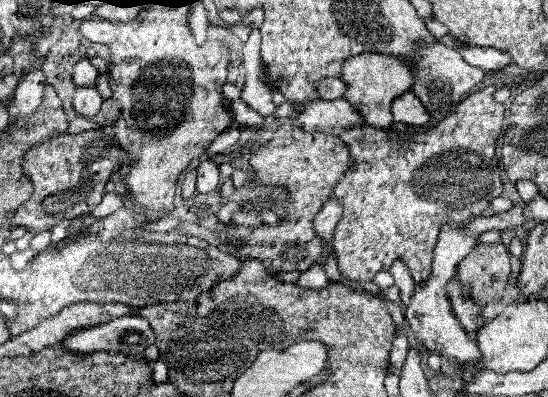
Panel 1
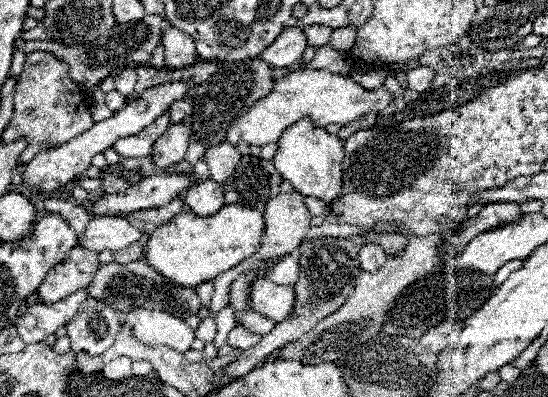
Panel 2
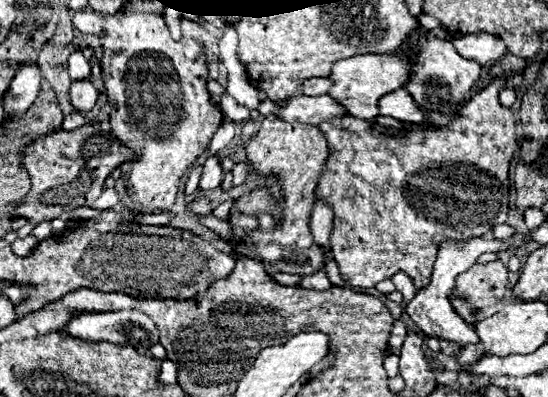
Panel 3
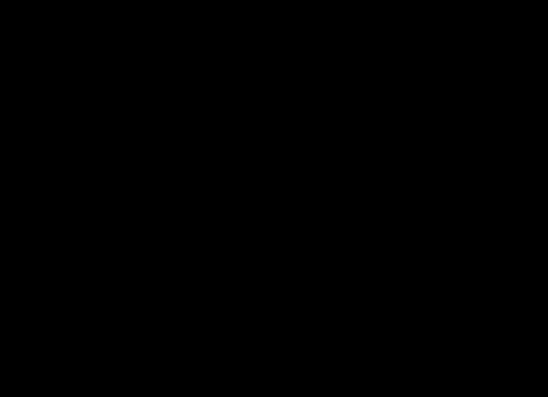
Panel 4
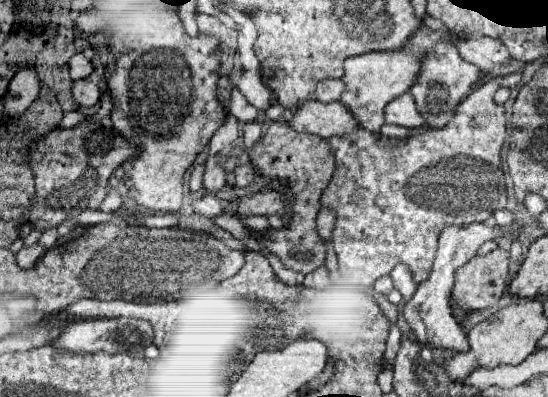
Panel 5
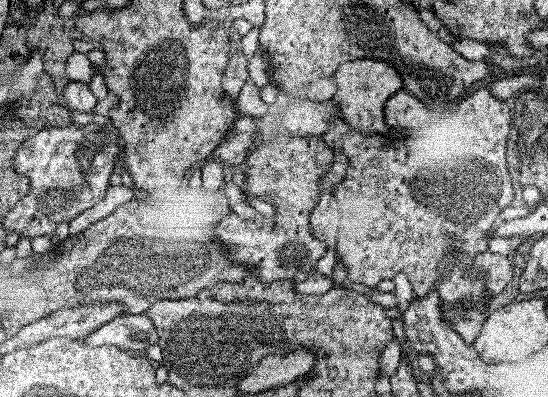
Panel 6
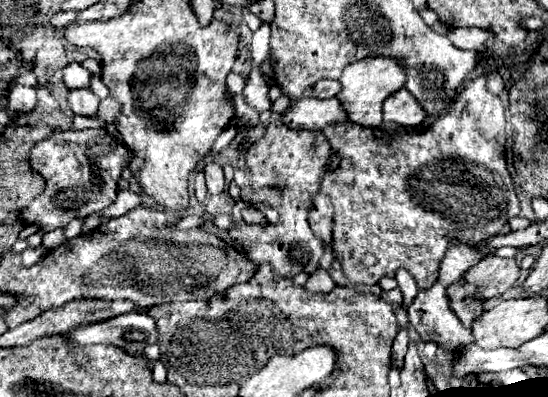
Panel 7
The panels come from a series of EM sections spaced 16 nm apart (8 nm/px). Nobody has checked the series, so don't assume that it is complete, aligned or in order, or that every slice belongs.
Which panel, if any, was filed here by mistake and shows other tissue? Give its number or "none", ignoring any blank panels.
2

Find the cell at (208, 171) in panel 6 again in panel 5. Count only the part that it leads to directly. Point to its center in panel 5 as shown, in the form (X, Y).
(215, 177)

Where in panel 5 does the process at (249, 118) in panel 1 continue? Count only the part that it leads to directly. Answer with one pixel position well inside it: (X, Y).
(240, 107)

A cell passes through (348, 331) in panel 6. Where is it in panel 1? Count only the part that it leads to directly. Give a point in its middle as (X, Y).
(208, 343)

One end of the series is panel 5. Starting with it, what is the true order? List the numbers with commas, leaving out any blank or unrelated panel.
5, 3, 1, 7, 6

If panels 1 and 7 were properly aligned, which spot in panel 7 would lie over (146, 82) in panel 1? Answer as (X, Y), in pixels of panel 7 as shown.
(144, 75)

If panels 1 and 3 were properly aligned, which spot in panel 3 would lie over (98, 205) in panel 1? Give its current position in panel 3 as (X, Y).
(97, 199)

